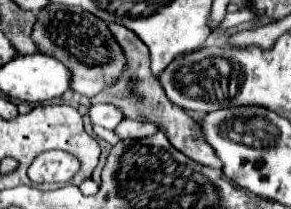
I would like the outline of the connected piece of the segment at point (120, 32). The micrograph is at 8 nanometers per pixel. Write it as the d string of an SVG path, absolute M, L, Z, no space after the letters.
M115 22L109 24L109 30L113 32L113 36L117 36L117 42L121 44L121 48L129 60L129 70L125 72L125 76L121 76L121 80L113 88L107 88L99 96L95 96L93 102L111 102L117 108L121 108L127 118L155 122L157 126L161 126L161 132L165 132L165 134L169 132L167 138L179 152L183 152L185 156L189 156L191 160L195 160L203 166L221 168L221 162L217 160L217 156L213 156L213 148L209 148L209 144L205 144L205 140L201 140L201 128L197 128L197 122L183 108L173 104L167 98L163 86L157 80L153 80L153 74L149 70L149 50L139 40L139 36L135 32L131 32L129 28L115 24Z

